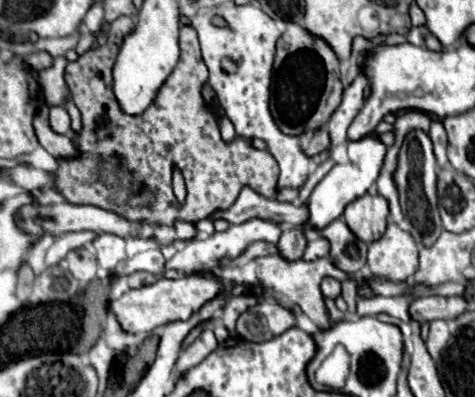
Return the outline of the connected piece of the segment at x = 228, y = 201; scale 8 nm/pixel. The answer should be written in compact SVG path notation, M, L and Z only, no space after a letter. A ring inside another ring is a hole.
M118 17L108 27L108 43L106 45L86 51L82 57L78 57L78 61L68 63L68 67L66 67L66 83L72 91L74 105L82 113L84 131L80 131L76 135L76 145L82 151L82 155L78 159L58 161L60 167L56 171L56 183L58 183L60 193L70 203L96 205L96 207L114 211L114 213L130 219L130 221L144 221L144 223L150 223L150 225L164 223L164 225L170 225L170 227L174 225L176 219L200 221L200 219L206 219L216 209L232 207L232 203L238 199L242 187L252 187L262 197L274 199L276 191L278 191L278 185L276 185L278 183L278 163L276 163L276 159L268 151L254 149L242 137L236 137L230 143L226 143L220 137L218 121L216 121L214 113L204 105L200 89L208 79L208 69L202 61L198 35L196 35L192 25L182 25L180 27L180 61L174 67L174 71L170 73L170 77L166 79L166 83L160 87L154 103L142 115L136 115L136 117L124 115L120 111L116 99L114 99L114 93L112 93L112 65L116 61L122 39L132 29L134 29L134 19L132 17ZM98 115L106 115L108 123L98 125L96 123ZM172 165L182 169L184 179L186 179L186 189L188 189L186 203L180 209L176 205L174 195L170 197L170 193L164 193L164 197L162 197L162 187L164 185L168 187L168 191L172 189L170 183L168 183L168 175L172 171ZM152 171L156 173L154 179L150 179Z

